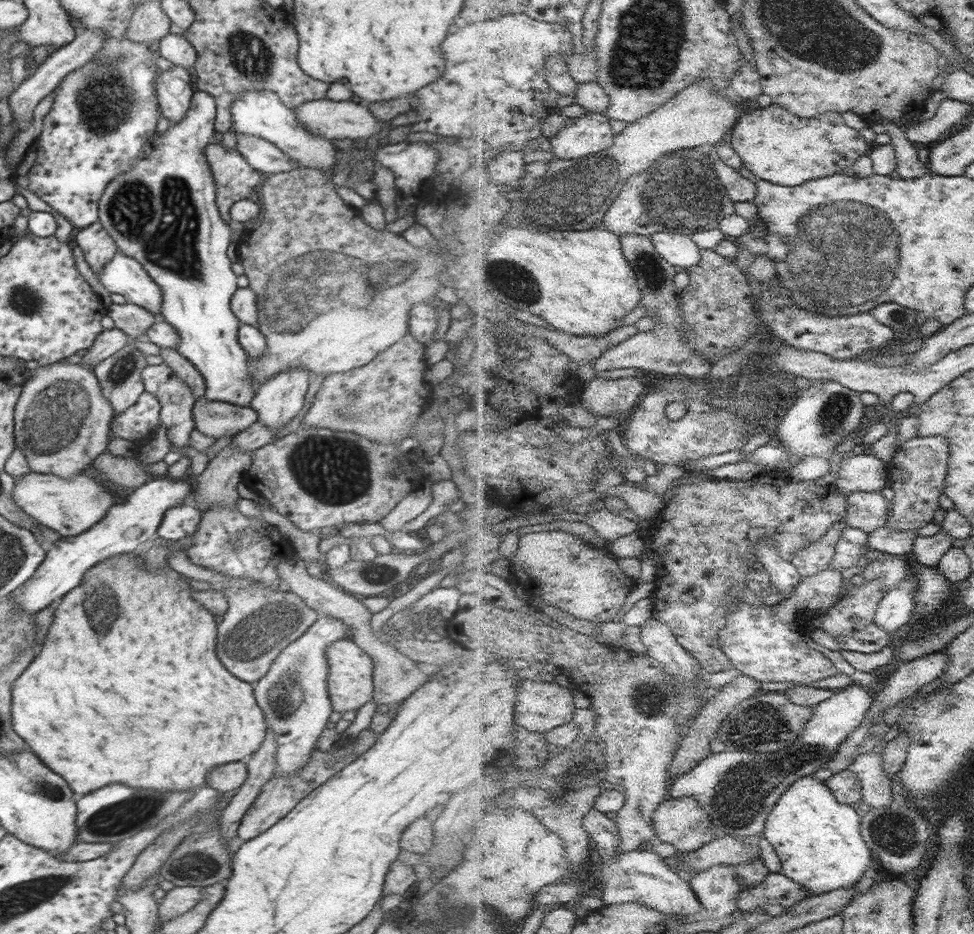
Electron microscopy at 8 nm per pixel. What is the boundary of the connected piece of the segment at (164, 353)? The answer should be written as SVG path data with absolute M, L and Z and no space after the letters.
M161 347L159 355L163 358L166 366L169 366L175 372L175 375L190 387L195 399L201 398L205 394L205 378L177 349Z

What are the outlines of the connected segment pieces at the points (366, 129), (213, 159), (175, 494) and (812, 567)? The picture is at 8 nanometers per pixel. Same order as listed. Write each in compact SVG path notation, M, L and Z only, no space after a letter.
M329 99L313 100L303 105L297 106L293 109L299 123L308 131L318 136L331 139L337 138L352 138L364 140L373 134L376 134L391 123L393 126L395 122L388 122L376 118L366 107L356 99L349 101L332 101Z
M213 141L205 148L205 158L208 161L208 166L216 186L215 204L217 210L222 220L231 223L229 211L232 204L247 199L254 188L263 183L265 176L262 176L258 170L252 169L236 148L226 149L220 141Z
M168 476L144 483L140 488L124 496L122 502L111 506L92 528L78 536L64 536L54 544L47 545L45 559L35 573L12 592L15 605L23 611L37 614L43 608L53 606L63 596L76 588L85 574L99 562L132 553L142 542L150 540L158 532L165 512L183 504L190 494L191 485L180 479Z
M846 520L836 523L822 540L807 546L793 558L792 562L804 577L816 576L831 568L837 555L838 543L847 528Z

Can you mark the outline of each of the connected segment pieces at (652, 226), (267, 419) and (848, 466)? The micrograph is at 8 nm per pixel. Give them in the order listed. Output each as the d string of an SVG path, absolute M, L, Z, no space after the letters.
M703 147L676 150L644 174L632 176L603 224L620 236L642 234L646 237L665 231L694 235L720 228L726 216L737 213L737 203L726 190L708 154Z
M301 366L269 378L259 386L249 404L257 412L257 421L273 430L282 430L300 414L311 381L309 370Z
M854 452L846 455L839 471L836 486L846 494L858 491L880 491L891 485L891 471L887 462L876 455Z

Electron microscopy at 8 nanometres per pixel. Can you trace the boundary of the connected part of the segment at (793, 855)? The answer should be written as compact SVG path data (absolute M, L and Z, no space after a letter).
M806 776L782 795L769 816L764 834L780 856L782 872L807 886L811 890L811 896L823 895L858 884L862 876L870 870L875 857L873 848L870 848L863 835L862 823L863 815L859 808L840 801L827 782L822 782L814 776Z

